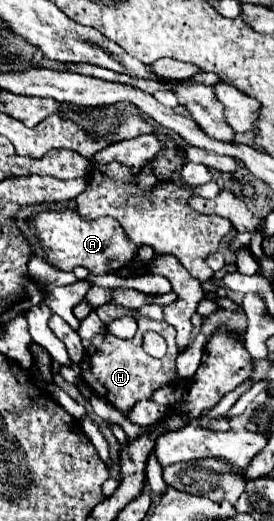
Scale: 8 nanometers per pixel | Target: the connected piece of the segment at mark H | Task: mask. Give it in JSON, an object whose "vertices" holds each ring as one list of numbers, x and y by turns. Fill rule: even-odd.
{"vertices":[[106,304,106,306,98,308,96,312,102,320,102,332,98,332,90,340,90,348,86,350,86,356,80,362,80,368,82,368,82,380,86,382,88,388,98,392,100,398,106,398,120,414,126,414,128,410,134,408,136,402,148,400,162,386,176,386,176,388,182,388,182,390,188,386,188,380,182,380,176,372,178,348,176,348,176,330,174,330,174,326,170,326,164,320,158,322,158,320,146,318,138,312,138,308,124,308,124,306,118,306,118,304],[124,316,134,318,136,324,138,324,138,332,132,340,122,340,122,338,116,338,114,334,108,332,108,324,112,320,124,318],[148,330,158,332,168,344,168,352,162,360,156,360,156,358,148,356,142,348,142,334,148,332]]}

